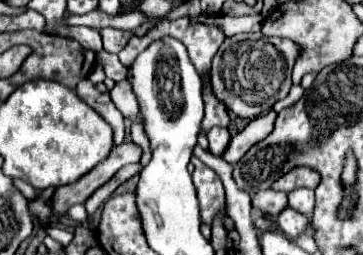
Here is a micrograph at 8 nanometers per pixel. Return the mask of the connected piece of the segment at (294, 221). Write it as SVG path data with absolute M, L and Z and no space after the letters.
M284 208L280 214L278 214L278 226L284 230L284 234L288 234L290 238L298 238L306 226L308 226L308 216L292 210L292 208Z

